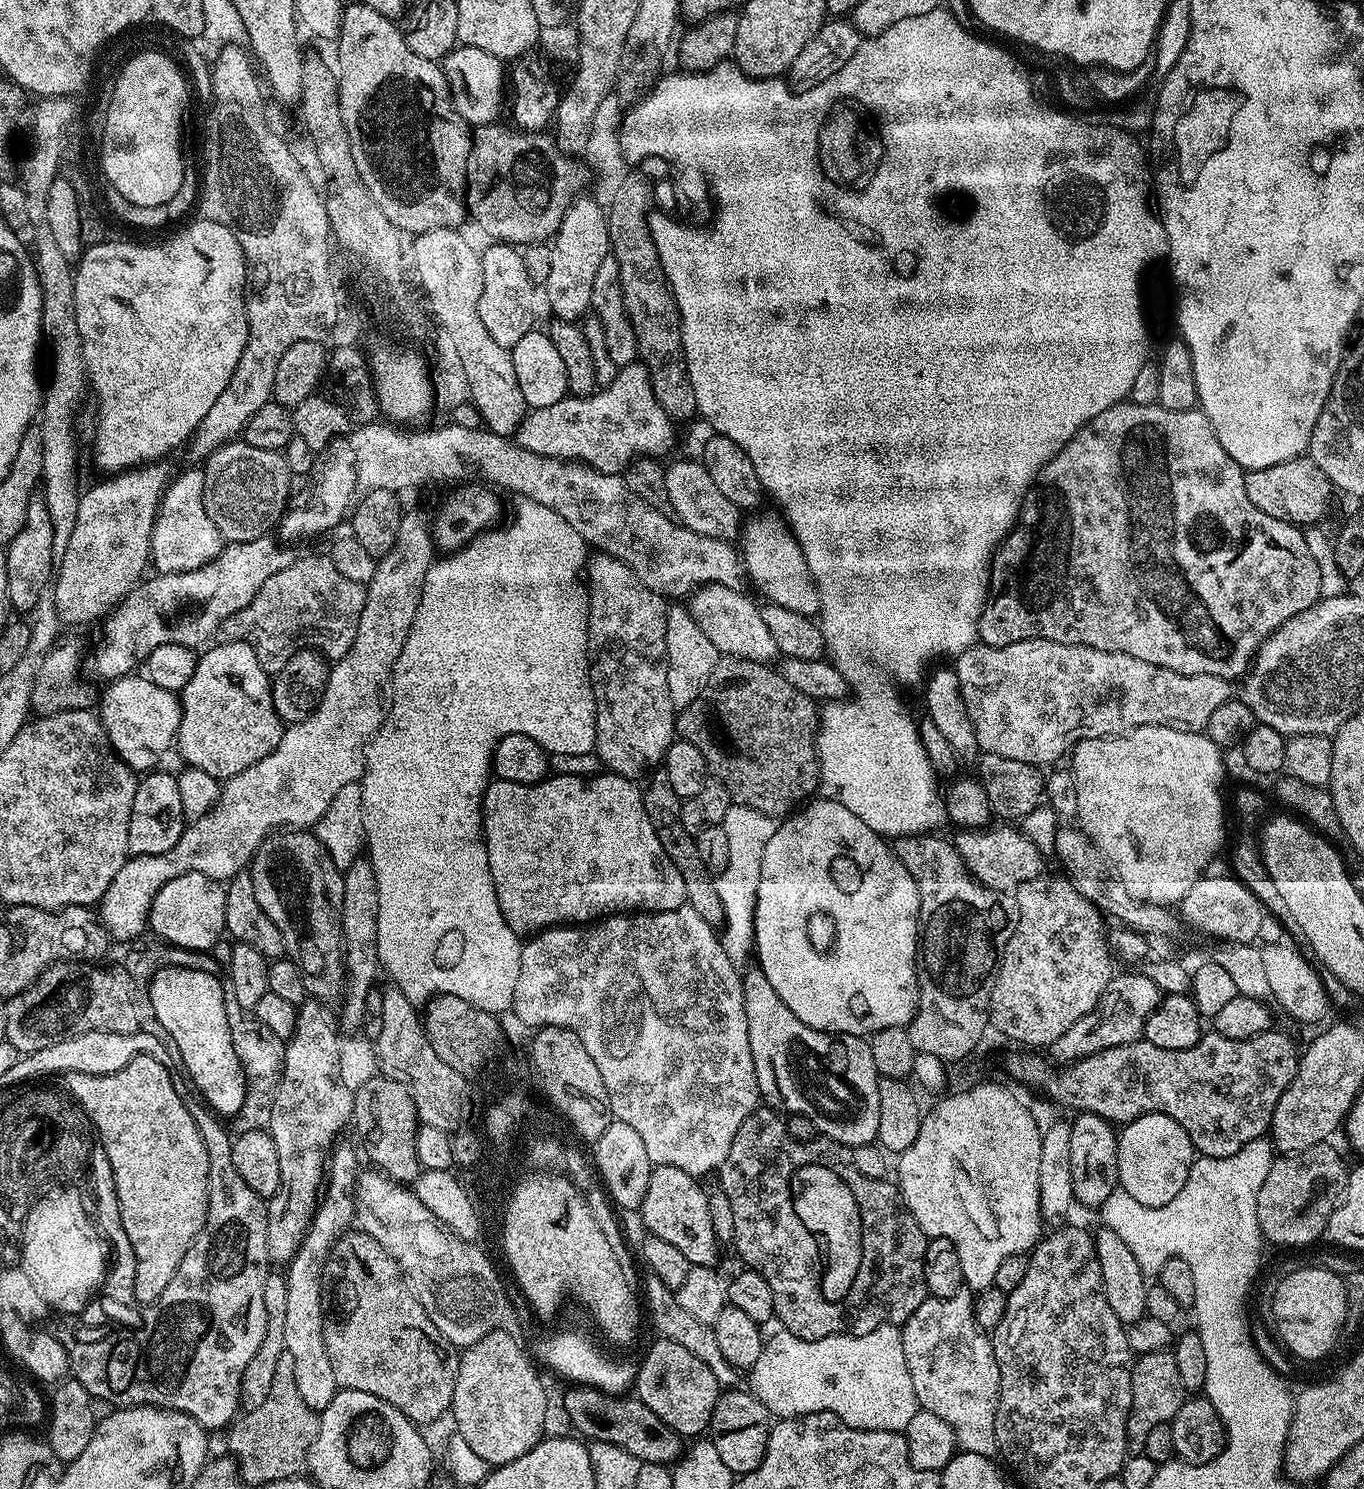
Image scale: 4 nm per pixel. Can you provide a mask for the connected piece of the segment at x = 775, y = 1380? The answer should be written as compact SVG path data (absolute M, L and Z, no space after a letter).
M880 1325L876 1329L871 1330L870 1333L862 1334L861 1336L845 1334L842 1336L827 1336L817 1340L803 1340L790 1331L780 1331L774 1333L772 1337L769 1335L765 1339L762 1354L758 1354L758 1362L754 1362L754 1366L750 1369L750 1376L752 1376L750 1391L752 1395L758 1397L768 1407L773 1417L787 1418L789 1416L805 1416L815 1412L832 1412L842 1422L846 1422L858 1430L890 1430L891 1432L903 1433L907 1429L908 1423L914 1418L914 1414L918 1410L918 1405L914 1394L914 1382L910 1382L910 1370L906 1366L906 1350L902 1350L902 1331L897 1325Z

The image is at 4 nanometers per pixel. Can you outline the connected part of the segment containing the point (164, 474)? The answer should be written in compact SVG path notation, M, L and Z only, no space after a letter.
M153 462L109 475L101 484L83 489L78 502L78 518L74 521L74 530L70 533L70 542L66 542L66 554L58 558L54 583L50 588L56 609L61 614L76 612L76 620L80 624L88 624L96 619L99 621L140 583L145 575L144 567L147 569L150 564L152 522L160 508L164 490L173 476L174 471L172 472L168 462Z

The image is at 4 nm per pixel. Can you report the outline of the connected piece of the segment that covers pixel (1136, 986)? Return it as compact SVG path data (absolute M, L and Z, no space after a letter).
M1143 972L1137 974L1115 973L1105 990L1098 998L1093 1010L1074 1022L1058 1038L1057 1042L1049 1045L1048 1052L1060 1062L1069 1064L1090 1054L1100 1053L1102 1050L1112 1049L1114 1046L1128 1045L1143 1037L1146 1018L1154 1012L1162 999L1162 993L1156 983Z

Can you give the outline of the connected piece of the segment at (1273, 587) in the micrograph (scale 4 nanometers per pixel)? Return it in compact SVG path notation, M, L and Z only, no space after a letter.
M1131 402L1115 404L1110 410L1102 410L1098 418L1091 420L1044 469L1036 479L1020 507L1020 519L1000 547L992 555L992 571L988 573L988 599L980 615L979 643L990 646L1006 646L1010 642L1046 638L1063 644L1081 644L1094 650L1110 650L1118 654L1130 654L1130 658L1142 658L1154 666L1174 670L1178 674L1214 674L1229 682L1248 672L1260 643L1274 630L1278 630L1290 618L1310 610L1322 599L1320 590L1320 566L1310 554L1304 532L1297 525L1287 524L1278 518L1270 518L1246 495L1245 469L1234 462L1222 450L1210 418L1199 407L1190 410L1166 410L1160 404L1138 405Z

